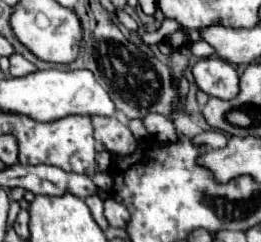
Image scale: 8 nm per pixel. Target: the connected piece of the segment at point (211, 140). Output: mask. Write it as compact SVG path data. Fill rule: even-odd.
M203 131L191 139L195 145L201 147L211 147L211 149L221 149L227 145L227 135L221 131Z

